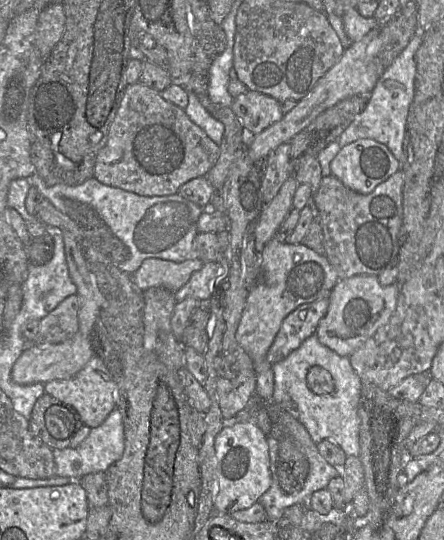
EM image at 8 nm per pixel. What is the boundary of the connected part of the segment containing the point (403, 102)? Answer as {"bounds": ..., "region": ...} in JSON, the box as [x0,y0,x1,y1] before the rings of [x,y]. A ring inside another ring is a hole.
{"bounds":[337,31,422,162],"region":[[[419,31],[411,37],[407,46],[385,69],[371,91],[370,99],[364,110],[354,118],[339,136],[337,142],[341,148],[358,139],[373,139],[387,146],[391,153],[401,162],[407,115],[414,97],[415,53],[421,42],[422,32]]]}

